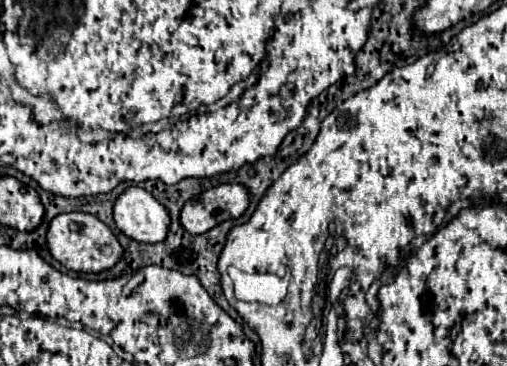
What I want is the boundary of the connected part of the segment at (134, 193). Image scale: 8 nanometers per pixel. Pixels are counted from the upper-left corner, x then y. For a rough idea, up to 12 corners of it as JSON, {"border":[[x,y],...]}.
{"border":[[139,186],[117,196],[119,232],[137,242],[167,238],[167,210]]}

